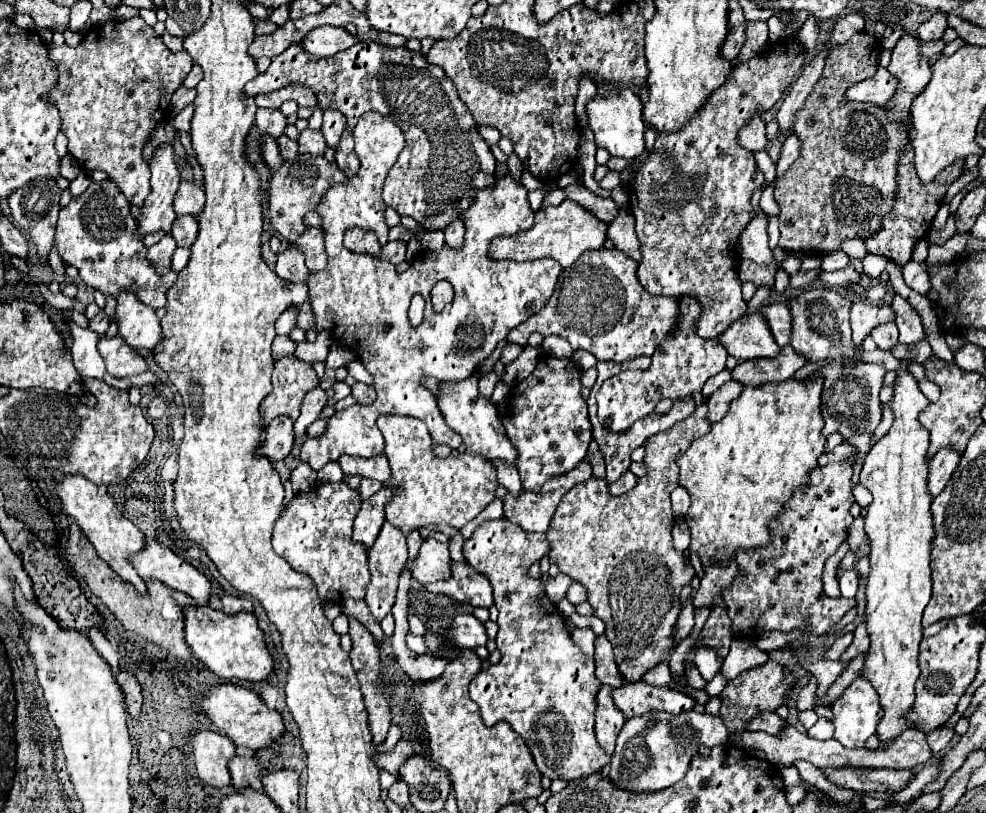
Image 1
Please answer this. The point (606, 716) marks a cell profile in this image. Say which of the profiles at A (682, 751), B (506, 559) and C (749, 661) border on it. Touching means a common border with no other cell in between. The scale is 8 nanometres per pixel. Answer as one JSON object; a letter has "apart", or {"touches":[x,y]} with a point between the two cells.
{"A":{"touches":[616,737]},"B":{"touches":[594,723]},"C":"apart"}

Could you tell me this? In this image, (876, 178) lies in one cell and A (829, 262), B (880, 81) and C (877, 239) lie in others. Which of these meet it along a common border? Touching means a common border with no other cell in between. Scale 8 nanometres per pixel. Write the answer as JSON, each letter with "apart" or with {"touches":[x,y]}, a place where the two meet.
{"A":{"touches":[830,251]},"B":{"touches":[861,101]},"C":{"touches":[894,193]}}

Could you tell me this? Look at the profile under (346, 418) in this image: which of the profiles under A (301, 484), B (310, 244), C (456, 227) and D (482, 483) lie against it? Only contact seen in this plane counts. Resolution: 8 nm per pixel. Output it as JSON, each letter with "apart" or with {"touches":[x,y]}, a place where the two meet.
{"A":{"touches":[309,465]},"B":{"touches":[324,250]},"C":{"touches":[462,237]},"D":{"touches":[401,415]}}

